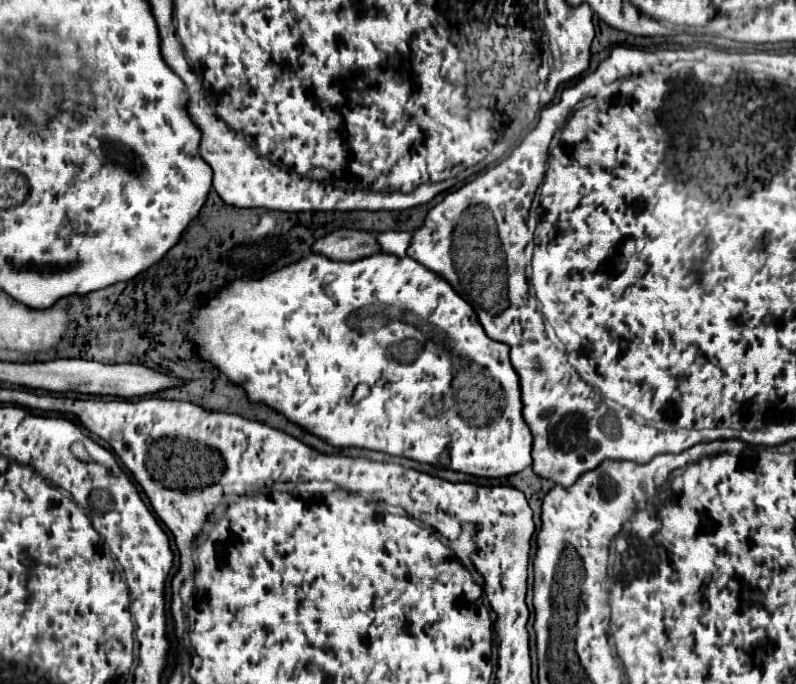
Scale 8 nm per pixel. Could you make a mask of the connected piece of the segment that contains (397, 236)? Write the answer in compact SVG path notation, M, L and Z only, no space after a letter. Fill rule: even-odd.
M383 231L377 237L379 243L379 253L391 253L395 257L405 257L407 247L411 243L411 233L409 231Z

